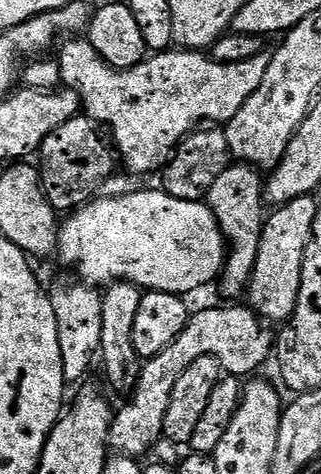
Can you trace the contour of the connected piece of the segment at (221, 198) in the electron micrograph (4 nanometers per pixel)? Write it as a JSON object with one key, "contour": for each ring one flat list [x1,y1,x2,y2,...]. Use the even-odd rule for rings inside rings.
{"contour":[[240,162,230,163,223,174,219,174,215,186,211,186,207,197,207,207,217,219,217,227,227,241,225,266,221,269,219,285,225,296,237,296,246,291,249,279,255,270,255,258,259,254,259,238,263,227,261,204,266,203,263,191,263,176,258,169]]}

